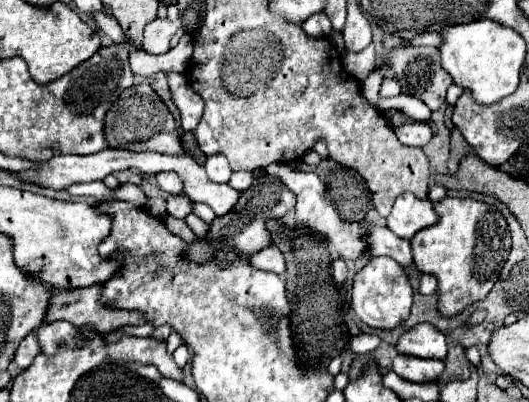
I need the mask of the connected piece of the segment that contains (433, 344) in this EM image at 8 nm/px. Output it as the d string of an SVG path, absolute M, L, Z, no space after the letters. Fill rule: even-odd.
M420 322L406 330L396 344L398 354L418 356L418 358L438 358L444 360L448 354L446 336L430 322Z

